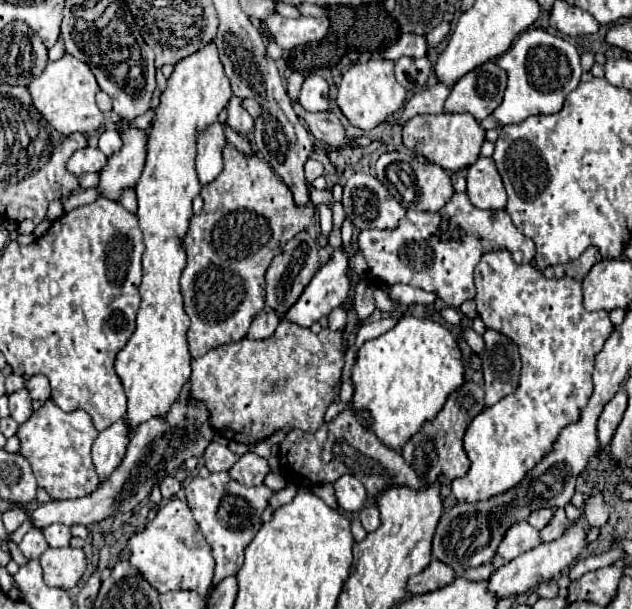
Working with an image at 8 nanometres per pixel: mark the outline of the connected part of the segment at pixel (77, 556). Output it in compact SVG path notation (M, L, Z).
M47 548L41 558L43 568L43 580L47 586L69 590L77 586L79 578L83 576L87 568L87 560L81 548Z

